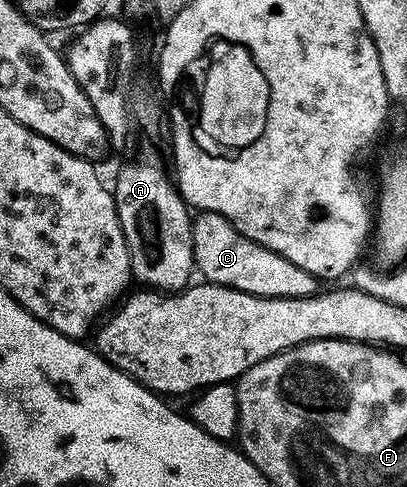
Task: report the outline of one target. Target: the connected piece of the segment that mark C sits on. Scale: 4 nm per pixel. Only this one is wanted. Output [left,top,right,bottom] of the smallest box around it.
[192,212,318,298]

